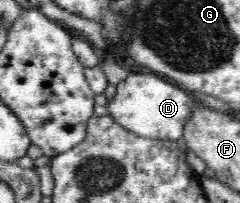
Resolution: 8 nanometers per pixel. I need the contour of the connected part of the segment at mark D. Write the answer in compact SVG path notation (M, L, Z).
M129 74L126 80L117 85L114 98L107 104L107 112L124 125L130 132L138 136L146 136L177 141L183 136L184 123L189 119L193 108L192 98L184 93L179 86L172 86L166 78L152 74Z

